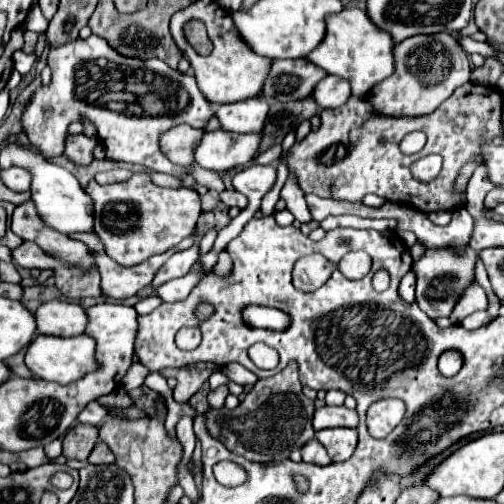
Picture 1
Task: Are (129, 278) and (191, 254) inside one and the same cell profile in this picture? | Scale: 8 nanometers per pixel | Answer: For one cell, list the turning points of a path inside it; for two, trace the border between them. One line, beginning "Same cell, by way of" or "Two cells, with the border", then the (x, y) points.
Two cells, with the border (143, 293), (153, 282), (157, 271), (175, 253), (185, 251), (185, 249), (191, 248), (194, 244)

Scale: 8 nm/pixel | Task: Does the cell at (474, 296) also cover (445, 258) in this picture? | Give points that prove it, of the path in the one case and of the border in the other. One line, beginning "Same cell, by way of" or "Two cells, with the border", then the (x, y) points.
Two cells, with the border (449, 318), (465, 289), (468, 289), (472, 282), (476, 282)

